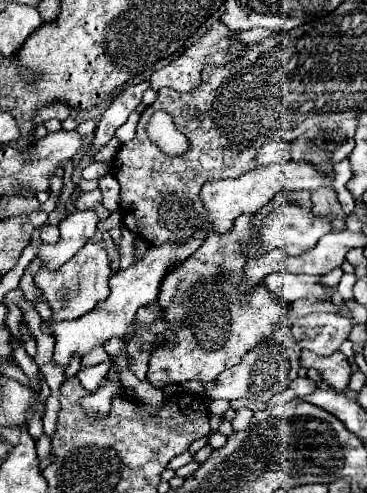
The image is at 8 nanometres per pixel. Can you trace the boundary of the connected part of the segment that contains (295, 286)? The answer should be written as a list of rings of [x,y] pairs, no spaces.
[[[276,272],[262,280],[284,304],[284,312],[290,310],[290,304],[300,298],[330,298],[330,292],[318,284],[318,276],[306,276],[306,274],[288,274],[288,272]]]

